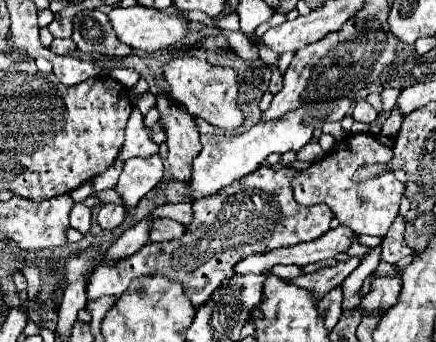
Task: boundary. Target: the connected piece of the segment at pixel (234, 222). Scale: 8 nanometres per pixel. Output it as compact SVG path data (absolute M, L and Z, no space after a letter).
M260 167L218 193L196 199L192 203L194 219L186 227L182 239L148 243L144 249L140 249L140 253L136 253L136 257L128 257L128 261L120 261L120 265L108 267L100 263L92 271L88 299L104 295L120 297L136 277L166 275L182 281L192 305L200 307L224 279L234 275L234 267L242 259L322 237L330 229L332 211L326 205L302 207L296 203L292 193L292 177L296 177L296 169L290 167Z

